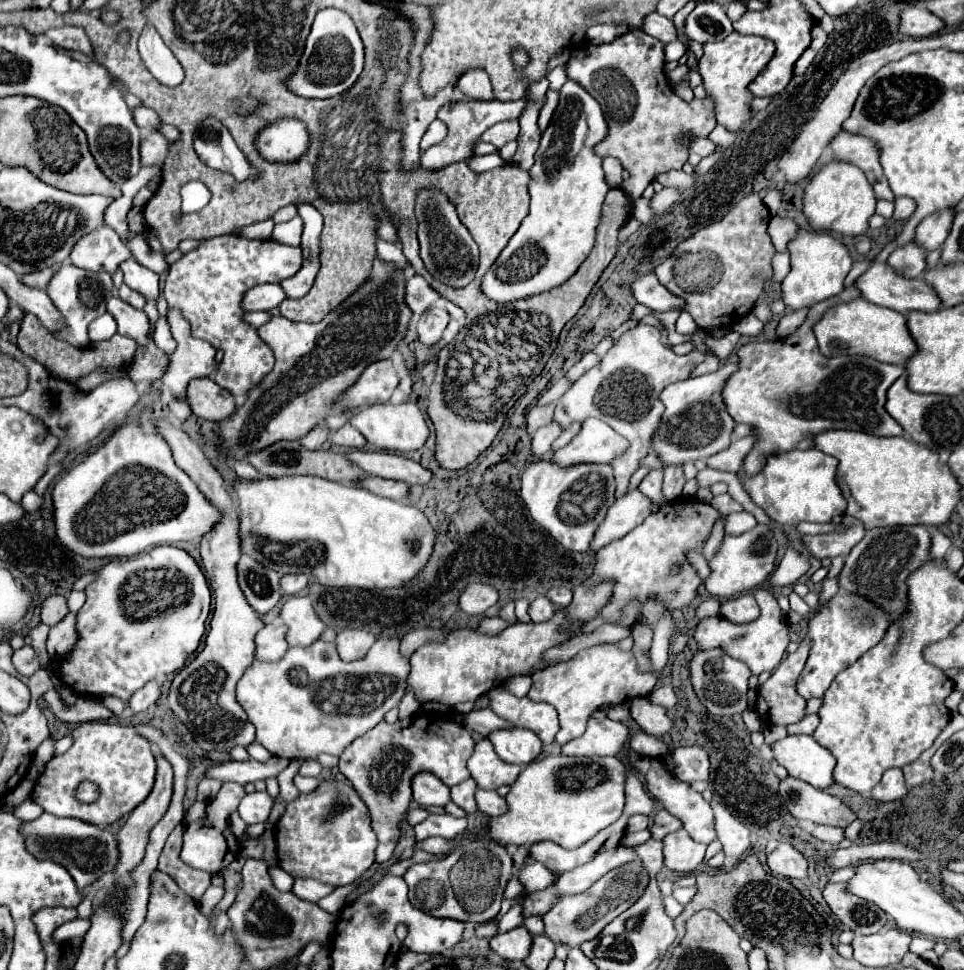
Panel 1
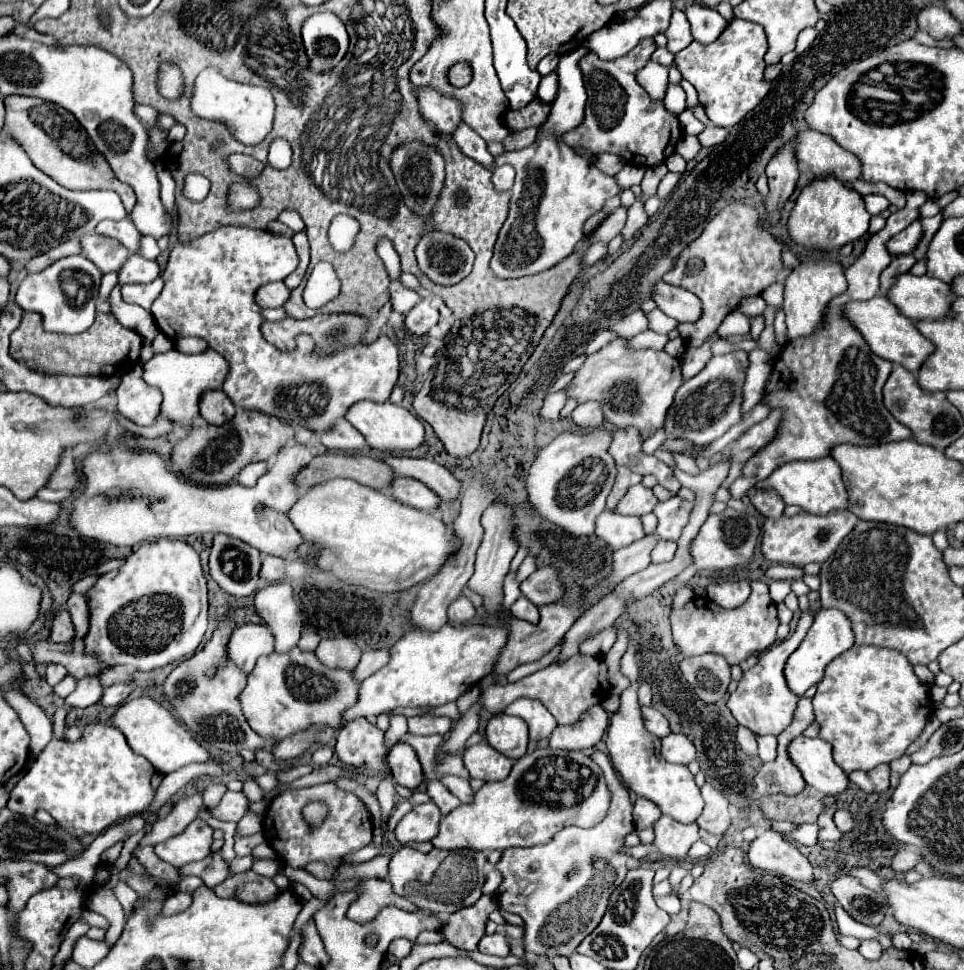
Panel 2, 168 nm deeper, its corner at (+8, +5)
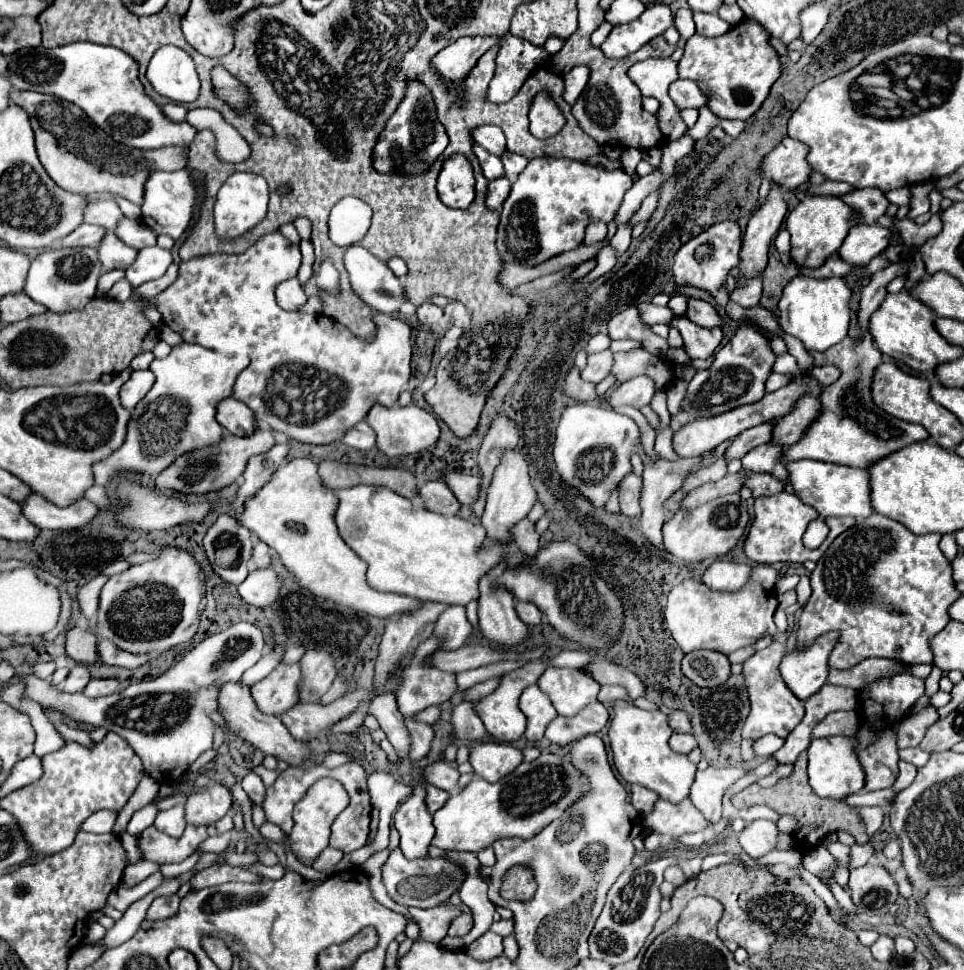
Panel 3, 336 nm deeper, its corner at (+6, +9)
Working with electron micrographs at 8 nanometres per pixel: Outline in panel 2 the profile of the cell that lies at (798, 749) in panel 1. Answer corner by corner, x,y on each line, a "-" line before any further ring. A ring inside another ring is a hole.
799,736
791,742
791,760
801,770
805,782
823,796
837,796
849,786
845,770
831,756
831,744
821,738

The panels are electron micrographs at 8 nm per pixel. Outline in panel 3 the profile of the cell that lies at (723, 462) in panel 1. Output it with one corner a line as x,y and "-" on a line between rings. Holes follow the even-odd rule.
803,394
795,402
793,410
789,414
781,416
773,424
773,436
771,436
769,444
781,446
781,448
787,448
787,446
795,444
803,436
807,426
813,422
813,418
817,418
819,410
821,410
819,398
811,396
811,394

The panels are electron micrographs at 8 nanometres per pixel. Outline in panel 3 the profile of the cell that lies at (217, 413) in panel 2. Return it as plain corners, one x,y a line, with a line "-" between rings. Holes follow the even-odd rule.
225,398
217,404
217,422
235,436
249,436
255,428
253,412
235,398

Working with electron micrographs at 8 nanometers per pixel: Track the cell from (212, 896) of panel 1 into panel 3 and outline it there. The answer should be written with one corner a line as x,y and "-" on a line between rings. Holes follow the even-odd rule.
177,894
173,896
159,896
153,900
153,904
147,910
149,920
161,920
161,918
171,918
179,912
179,902
181,898

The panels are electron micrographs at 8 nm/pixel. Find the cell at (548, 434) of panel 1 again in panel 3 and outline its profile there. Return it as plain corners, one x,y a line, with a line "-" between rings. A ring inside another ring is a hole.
605,350
605,352
599,352
599,354
591,354
587,358
587,368
581,372
581,378
585,378
587,382
601,382
609,370
613,366
613,352
611,350

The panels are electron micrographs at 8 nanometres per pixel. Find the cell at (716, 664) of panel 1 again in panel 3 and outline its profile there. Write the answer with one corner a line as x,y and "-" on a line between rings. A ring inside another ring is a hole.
695,650
685,654
681,662
681,670
693,684
701,688
719,686
727,682
731,674
727,656
719,652
711,652
711,650

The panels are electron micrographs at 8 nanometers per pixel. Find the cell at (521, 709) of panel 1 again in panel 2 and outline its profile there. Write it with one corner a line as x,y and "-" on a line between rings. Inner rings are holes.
533,698
515,700
505,708
505,714
523,718
529,726
529,740
535,740
535,742
541,738
549,738
551,730
557,726
551,712
539,700
533,700

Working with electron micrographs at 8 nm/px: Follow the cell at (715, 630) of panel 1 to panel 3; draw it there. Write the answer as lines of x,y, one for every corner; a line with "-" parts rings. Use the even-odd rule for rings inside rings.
755,566
749,584
739,592
713,592
705,584
695,580
683,580
667,598
665,620
671,630
671,636
683,652
693,650
715,650
725,656
731,652
753,646
765,636
775,636
777,626
773,614
779,606
775,590
777,570
773,566

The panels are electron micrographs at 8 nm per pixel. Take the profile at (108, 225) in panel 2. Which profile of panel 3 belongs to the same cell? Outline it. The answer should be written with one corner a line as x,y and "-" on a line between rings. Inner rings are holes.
113,200
91,202
87,212
85,212
85,222
87,224
95,224
95,226
101,226
105,230
115,230
119,226
121,218
123,218
123,214

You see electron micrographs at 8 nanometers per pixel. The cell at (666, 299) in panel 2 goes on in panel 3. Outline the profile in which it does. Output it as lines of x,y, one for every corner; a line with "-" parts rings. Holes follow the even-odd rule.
689,298
685,316
691,322
695,322
699,326
705,326
705,328
713,328
713,326
721,326
723,324
723,318
713,308
713,304
709,304
709,302
701,300
701,298

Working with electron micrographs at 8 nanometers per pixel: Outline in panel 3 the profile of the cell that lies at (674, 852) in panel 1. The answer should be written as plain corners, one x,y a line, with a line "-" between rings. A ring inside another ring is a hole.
689,798
681,804
659,800
649,818
645,818
645,826
657,834
671,836
673,840
677,840
683,834
701,832
707,826
707,820
695,810

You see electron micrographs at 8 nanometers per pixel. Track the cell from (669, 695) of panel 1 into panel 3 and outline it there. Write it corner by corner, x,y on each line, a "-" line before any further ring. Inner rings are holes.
597,660
589,666
583,668
585,672
589,672
593,678
597,678
599,684
619,684
623,688
627,688
629,696
635,700
635,698
641,698
645,694
645,686
643,682
631,672
631,670
625,670
613,662
607,662
607,660

